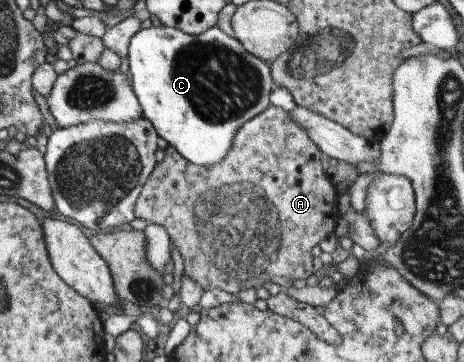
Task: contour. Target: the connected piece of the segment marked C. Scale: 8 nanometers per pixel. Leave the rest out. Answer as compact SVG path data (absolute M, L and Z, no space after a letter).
M160 23L139 28L128 44L126 58L131 90L137 97L142 116L149 120L159 138L179 152L179 156L203 168L219 164L227 156L231 140L241 124L270 104L269 94L274 84L269 63L251 56L238 40L227 36L216 26L196 35Z

